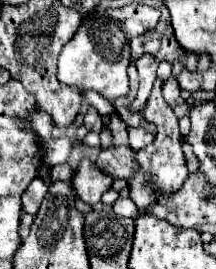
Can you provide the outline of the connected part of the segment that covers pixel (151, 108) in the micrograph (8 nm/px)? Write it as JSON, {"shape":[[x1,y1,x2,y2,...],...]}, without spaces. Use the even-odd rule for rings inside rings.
{"shape":[[160,79,154,81,154,89,150,93,150,99,148,99,142,115,146,121,156,125,156,139,154,139,154,143,150,143,148,147,144,147,142,151,138,151,134,155,138,167,136,167,134,175,128,179,130,199,138,207,138,213,146,213,154,203,158,203,158,201,154,201,156,197,164,197,164,195,180,191,180,187,184,185,184,181,188,177,186,159,184,159,182,145,180,145,178,117,174,115,174,111,170,109,170,105,162,97,162,81]]}

